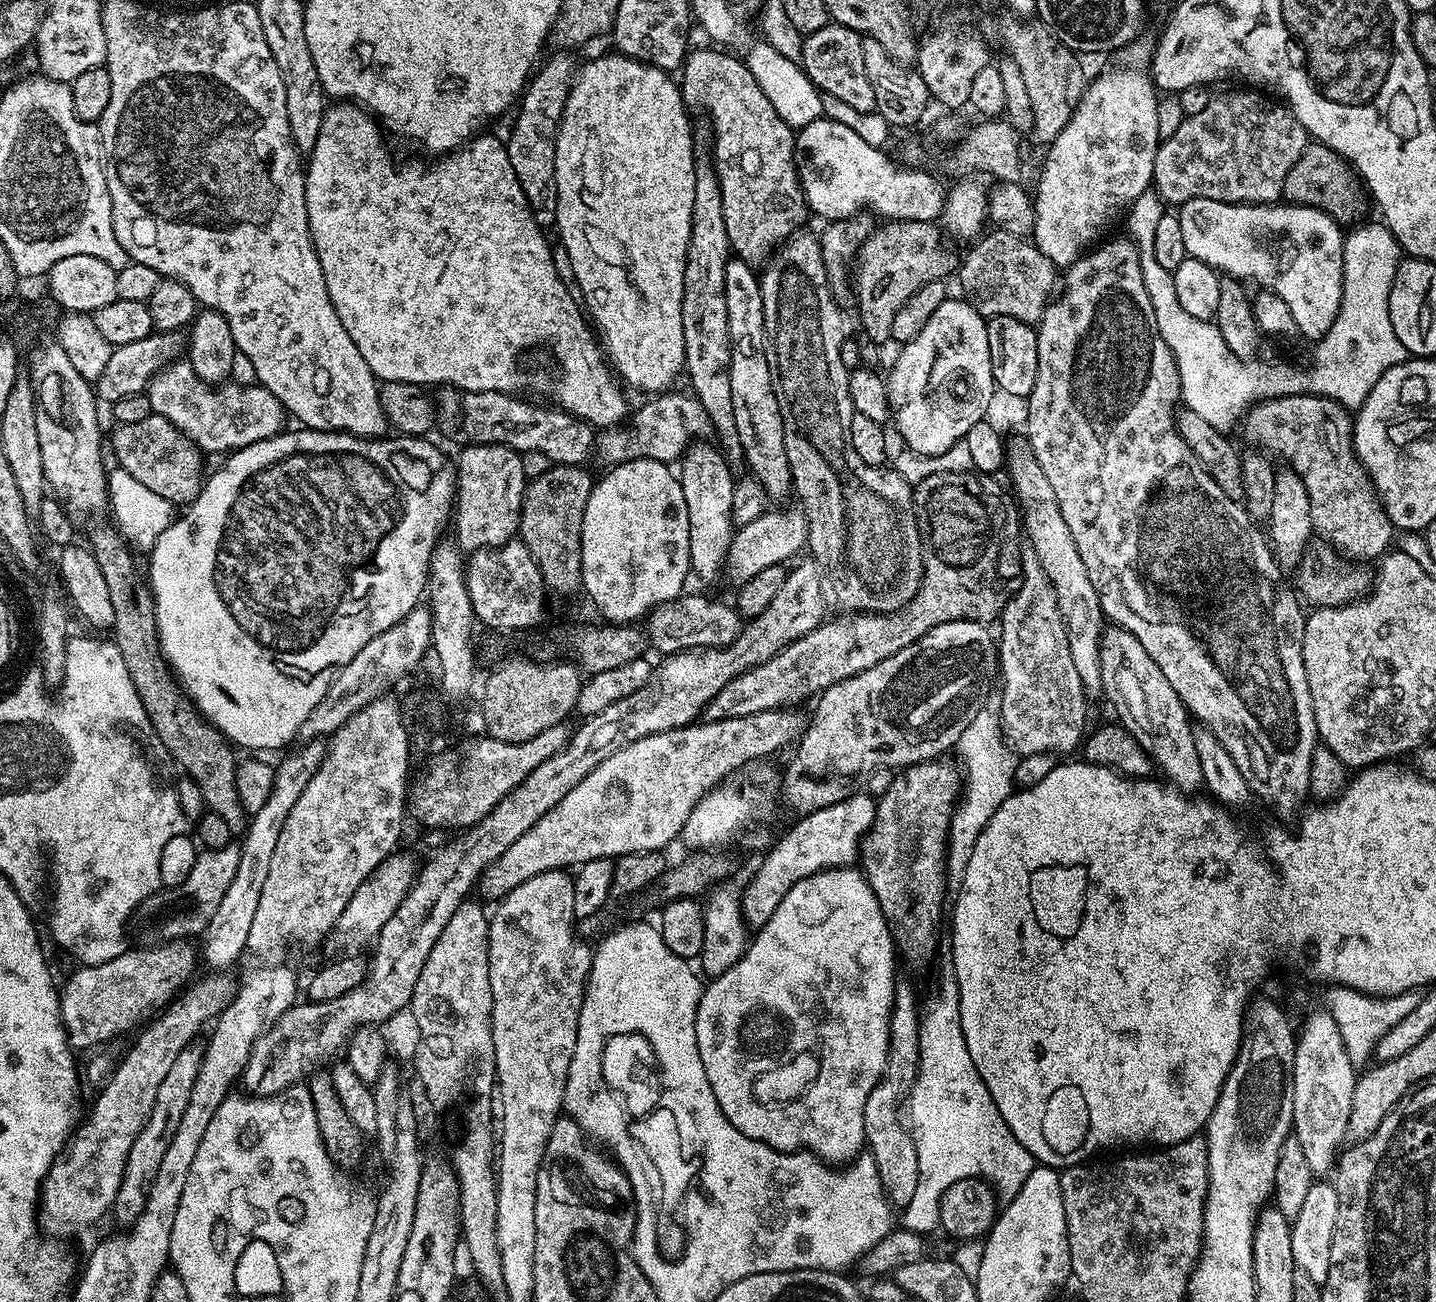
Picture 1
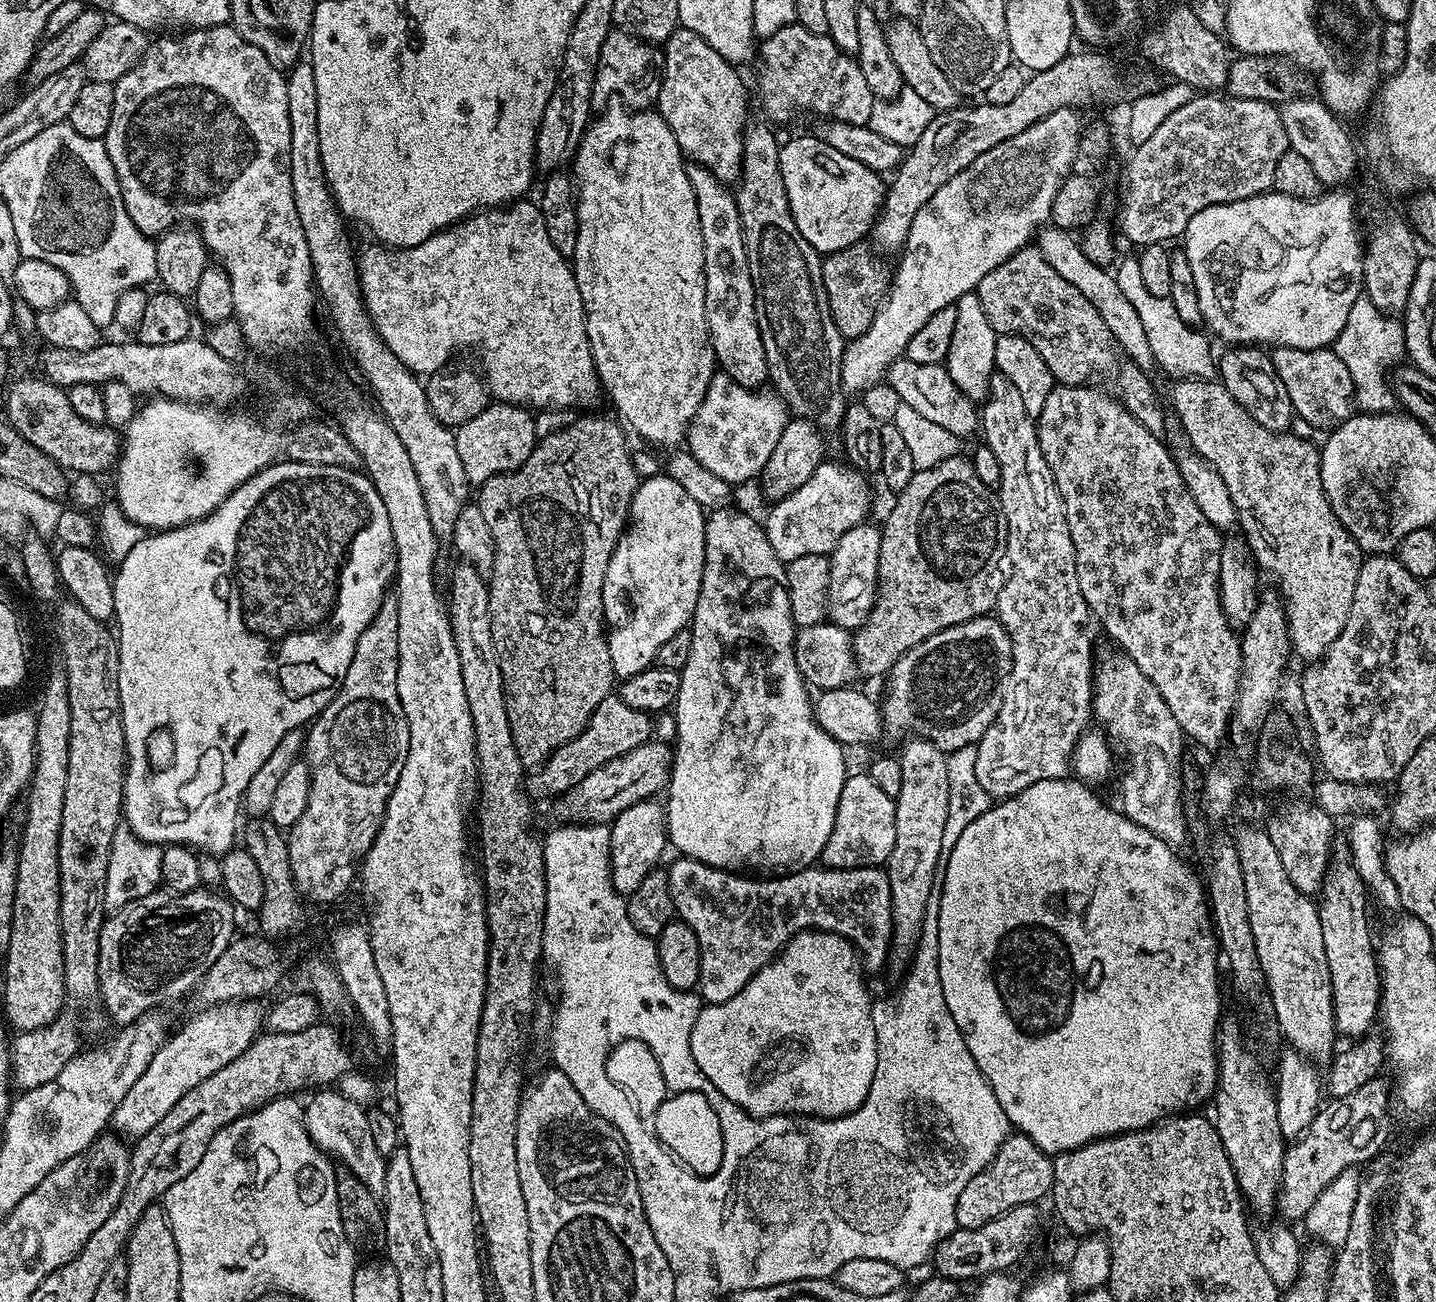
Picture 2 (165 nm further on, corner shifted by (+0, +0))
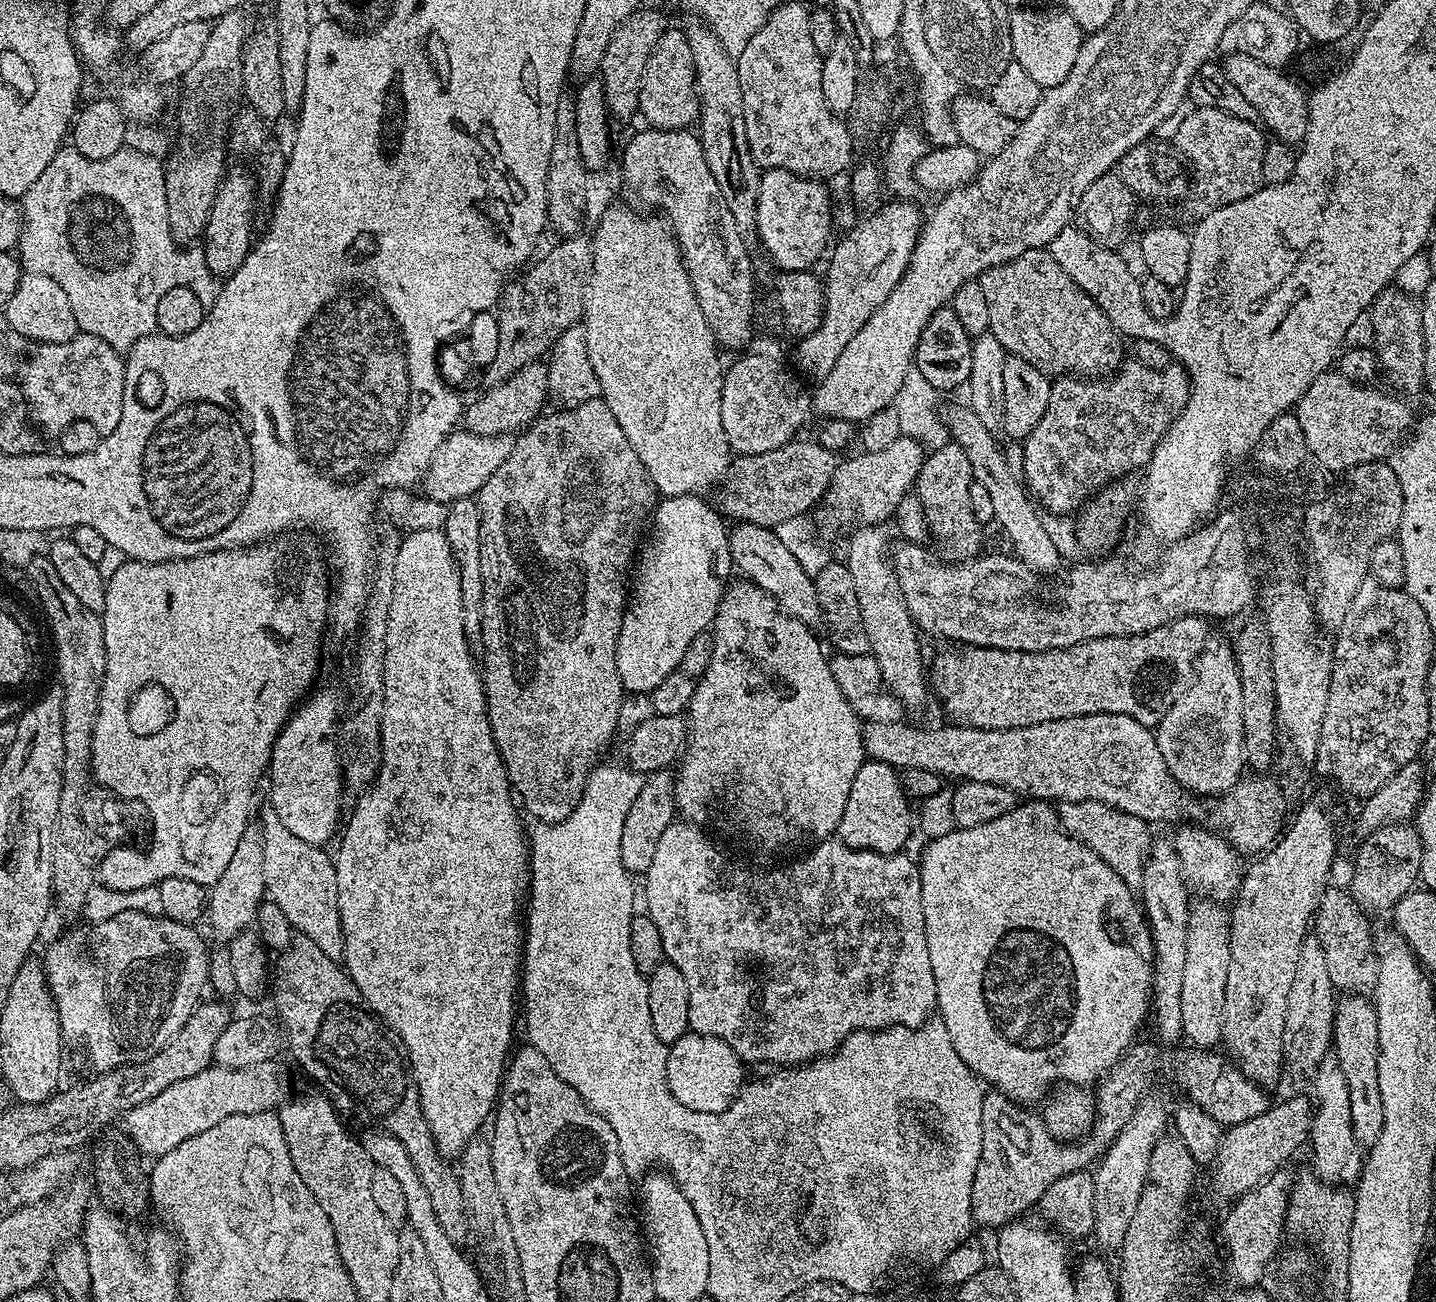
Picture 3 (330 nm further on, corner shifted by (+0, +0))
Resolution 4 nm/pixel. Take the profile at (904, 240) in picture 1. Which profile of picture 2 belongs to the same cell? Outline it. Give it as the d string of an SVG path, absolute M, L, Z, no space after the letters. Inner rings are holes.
M863 243L852 244L849 248L827 253L822 259L822 286L826 290L830 314L845 338L862 335L889 289L890 268L875 256L877 253L871 247L864 247Z

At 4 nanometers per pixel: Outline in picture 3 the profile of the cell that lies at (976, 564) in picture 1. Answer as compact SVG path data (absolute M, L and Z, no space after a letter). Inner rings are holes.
M954 442L941 448L931 449L924 457L924 465L916 478L914 491L920 496L925 511L931 539L941 544L956 558L972 558L981 551L980 532L982 526L974 518L974 506L970 506L970 486L972 485L970 458Z

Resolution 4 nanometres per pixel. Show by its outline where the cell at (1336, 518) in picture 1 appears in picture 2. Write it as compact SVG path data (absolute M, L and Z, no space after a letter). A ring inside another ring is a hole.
M1215 379L1176 380L1173 385L1172 408L1176 411L1176 416L1180 419L1180 424L1184 427L1185 434L1188 435L1190 442L1188 444L1191 450L1209 462L1212 468L1222 476L1222 481L1226 484L1227 493L1230 494L1230 499L1236 507L1236 518L1239 527L1244 527L1245 530L1243 529L1243 531L1249 537L1264 535L1268 539L1268 541L1258 541L1256 548L1254 544L1254 560L1263 571L1265 568L1268 572L1276 572L1276 580L1280 583L1278 592L1283 597L1284 613L1288 616L1288 643L1291 651L1295 655L1297 652L1302 659L1308 660L1304 662L1319 661L1324 653L1327 652L1328 647L1336 641L1338 634L1342 634L1342 630L1346 626L1346 618L1350 618L1350 606L1354 602L1354 586L1358 582L1358 574L1362 563L1362 553L1359 546L1356 545L1356 539L1342 526L1342 522L1334 514L1334 510L1324 493L1322 474L1320 473L1320 448L1317 445L1312 445L1308 440L1303 440L1300 436L1292 436L1293 434L1288 432L1271 432L1262 426L1258 426L1258 422L1254 422L1254 418L1250 418L1250 414L1246 414L1246 410L1242 410L1242 406L1238 406L1238 402L1234 402L1230 390L1226 390L1226 386Z

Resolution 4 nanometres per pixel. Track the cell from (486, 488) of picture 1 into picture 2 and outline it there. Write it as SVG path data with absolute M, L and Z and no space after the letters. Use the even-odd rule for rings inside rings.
M492 402L478 418L470 418L470 422L455 429L458 458L462 458L462 470L466 470L469 485L479 486L498 474L513 472L530 458L538 443L538 433L536 416L528 412L531 411L519 404Z

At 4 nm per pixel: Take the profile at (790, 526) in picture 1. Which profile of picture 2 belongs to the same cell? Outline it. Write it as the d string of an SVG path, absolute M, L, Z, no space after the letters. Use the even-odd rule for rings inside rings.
M822 461L800 488L777 501L764 518L763 530L767 534L769 547L780 560L787 562L806 554L828 556L848 530L867 519L870 506L867 479L863 473L840 464Z

